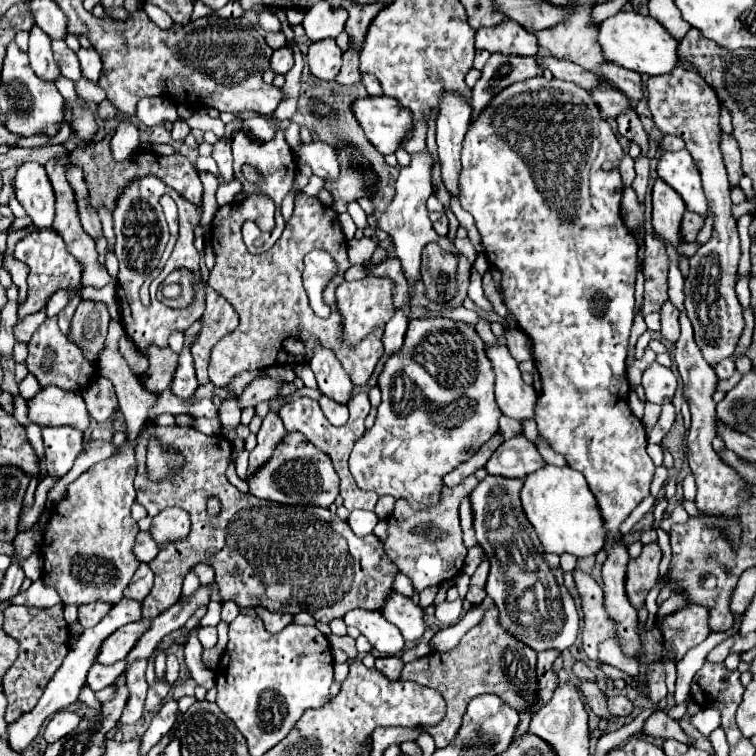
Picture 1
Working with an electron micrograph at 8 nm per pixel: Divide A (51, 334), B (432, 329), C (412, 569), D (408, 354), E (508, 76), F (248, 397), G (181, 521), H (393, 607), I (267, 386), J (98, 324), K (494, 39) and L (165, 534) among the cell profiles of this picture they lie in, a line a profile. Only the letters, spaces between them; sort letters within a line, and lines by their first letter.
A
B D
C
E
F I
G L
H
J
K

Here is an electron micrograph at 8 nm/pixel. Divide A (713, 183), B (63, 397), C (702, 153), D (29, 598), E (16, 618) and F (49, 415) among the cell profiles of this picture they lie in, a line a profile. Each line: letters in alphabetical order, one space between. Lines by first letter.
A C
B F
D
E

